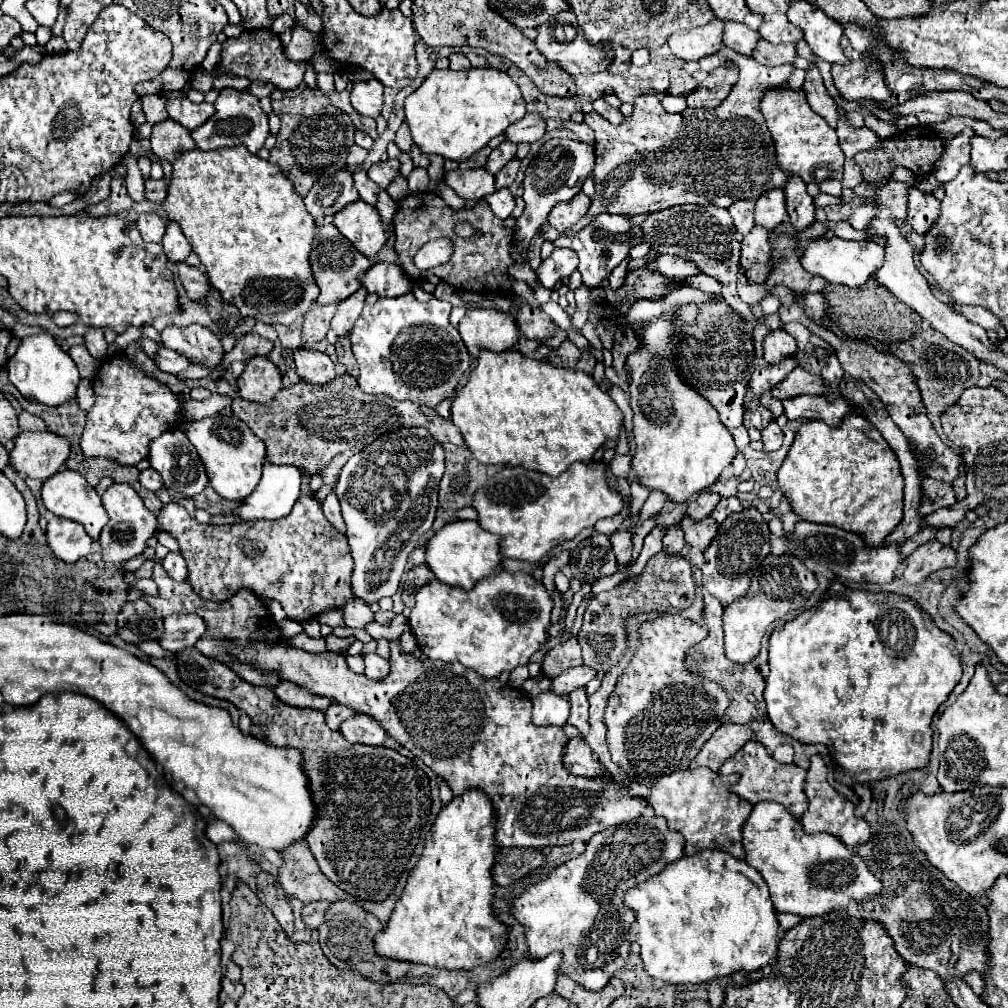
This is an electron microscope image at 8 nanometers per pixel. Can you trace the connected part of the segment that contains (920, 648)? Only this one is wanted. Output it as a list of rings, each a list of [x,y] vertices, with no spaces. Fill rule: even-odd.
[[[854,591],[854,599],[846,597],[828,597],[824,599],[816,613],[802,611],[798,617],[792,621],[784,623],[782,627],[772,631],[770,637],[770,675],[766,677],[766,689],[764,689],[764,701],[768,709],[768,717],[774,723],[774,727],[780,733],[786,733],[794,737],[800,743],[824,743],[832,749],[834,759],[842,771],[846,771],[856,783],[870,783],[870,781],[880,781],[884,777],[896,775],[900,771],[908,769],[920,769],[928,765],[930,751],[932,751],[932,717],[936,709],[946,701],[948,693],[954,689],[954,685],[960,681],[962,675],[962,665],[960,665],[960,653],[956,649],[954,639],[940,631],[932,617],[924,613],[924,609],[916,609],[914,601],[908,601],[908,597],[900,597],[898,593],[872,593],[872,591]]]

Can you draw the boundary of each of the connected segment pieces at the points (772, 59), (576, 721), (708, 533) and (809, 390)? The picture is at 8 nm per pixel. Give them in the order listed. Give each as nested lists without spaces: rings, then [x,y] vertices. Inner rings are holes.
[[[760,39],[756,43],[756,49],[752,51],[752,57],[762,65],[774,67],[774,65],[782,65],[782,63],[792,63],[794,57],[796,57],[796,49],[794,49],[792,43],[788,43],[788,45],[772,45],[770,41]]]
[[[584,687],[572,691],[568,695],[568,701],[570,701],[570,717],[568,717],[568,723],[574,725],[580,731],[580,737],[586,737],[590,725],[588,725],[588,697],[586,697]]]
[[[682,517],[680,525],[684,531],[686,543],[690,547],[698,547],[700,551],[704,551],[710,545],[718,529],[718,523],[712,521],[712,517],[704,517],[704,521],[688,521],[688,517]]]
[[[796,367],[784,381],[772,387],[772,395],[776,399],[788,399],[796,395],[820,395],[826,387],[822,385],[820,375],[812,375],[802,367]]]

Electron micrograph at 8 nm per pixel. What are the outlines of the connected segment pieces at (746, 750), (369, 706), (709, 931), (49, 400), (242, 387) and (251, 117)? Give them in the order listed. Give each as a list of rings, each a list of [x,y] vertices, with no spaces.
[[[748,741],[738,755],[730,757],[728,761],[724,761],[724,765],[718,769],[720,775],[730,775],[730,773],[740,773],[740,781],[734,783],[730,789],[732,793],[740,795],[742,799],[750,801],[750,803],[760,803],[760,801],[776,801],[780,805],[784,805],[794,817],[800,817],[806,809],[808,809],[808,799],[804,793],[804,781],[806,781],[806,769],[798,767],[798,765],[782,765],[778,761],[774,761],[768,751],[764,749],[762,743],[758,741]]]
[[[224,639],[222,645],[226,651],[238,659],[240,663],[254,665],[260,673],[276,673],[282,681],[292,681],[310,693],[324,695],[336,703],[342,703],[358,713],[366,713],[376,717],[376,721],[386,729],[390,737],[394,737],[400,745],[404,745],[412,755],[420,757],[428,767],[434,769],[436,775],[444,777],[454,791],[454,795],[464,793],[470,787],[480,787],[490,795],[496,813],[496,841],[500,847],[554,847],[568,845],[576,839],[588,841],[598,831],[608,827],[628,823],[644,813],[648,801],[644,797],[632,797],[628,785],[616,781],[606,773],[606,777],[576,777],[562,765],[562,749],[566,745],[566,735],[562,727],[538,727],[530,719],[532,701],[518,689],[510,685],[502,685],[498,679],[484,679],[472,669],[460,663],[444,663],[444,661],[418,661],[414,655],[404,653],[398,641],[390,643],[390,673],[382,681],[370,681],[368,677],[360,677],[352,673],[344,661],[344,655],[334,651],[324,653],[308,653],[304,649],[292,647],[288,641],[264,643],[264,641],[248,641],[246,645],[236,645],[234,641]]]
[[[704,849],[696,855],[690,855],[690,857],[682,857],[678,861],[674,861],[672,865],[668,865],[664,871],[660,871],[658,875],[650,877],[648,881],[640,883],[640,885],[634,885],[626,897],[624,897],[624,903],[628,907],[632,907],[636,911],[636,921],[632,923],[632,933],[630,933],[630,939],[632,943],[636,943],[640,947],[640,955],[642,955],[642,961],[644,961],[644,969],[650,977],[654,979],[660,979],[660,981],[666,981],[666,983],[706,983],[706,981],[712,981],[714,977],[726,977],[734,971],[756,971],[756,969],[762,969],[766,965],[774,965],[776,959],[778,959],[778,929],[780,929],[780,923],[778,923],[778,917],[776,917],[776,911],[772,907],[772,901],[770,901],[770,893],[768,893],[768,887],[764,885],[764,879],[760,877],[760,873],[750,867],[746,861],[740,861],[736,857],[732,857],[730,853],[724,853],[720,849]]]
[[[40,333],[22,339],[16,355],[12,357],[12,361],[8,361],[8,379],[14,387],[18,387],[22,397],[48,406],[59,406],[76,398],[80,373],[72,357],[62,351],[54,337]]]
[[[252,357],[238,379],[238,393],[244,401],[260,405],[272,403],[276,393],[284,389],[278,367],[268,357]]]
[[[230,87],[220,91],[220,97],[216,99],[216,113],[204,125],[200,125],[200,127],[196,127],[196,131],[192,131],[192,139],[204,151],[246,145],[250,153],[258,153],[264,147],[264,141],[268,135],[270,135],[268,117],[260,109],[260,99],[248,91],[238,91],[238,89],[230,89]]]

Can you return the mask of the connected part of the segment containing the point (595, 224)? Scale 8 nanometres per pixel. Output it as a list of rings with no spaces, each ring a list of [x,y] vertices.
[[[600,213],[590,225],[586,225],[580,233],[572,235],[572,237],[566,237],[566,235],[560,235],[556,241],[554,241],[555,247],[568,247],[572,251],[578,253],[578,271],[582,275],[582,283],[590,289],[594,287],[602,287],[604,281],[610,277],[612,269],[616,265],[620,265],[622,259],[626,259],[628,255],[628,249],[640,241],[642,237],[642,229],[640,225],[630,225],[630,219],[628,217],[620,217],[620,215],[610,215],[610,213]]]

